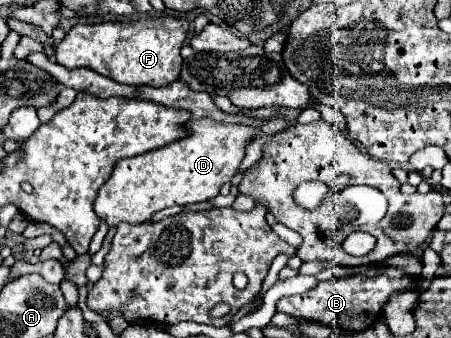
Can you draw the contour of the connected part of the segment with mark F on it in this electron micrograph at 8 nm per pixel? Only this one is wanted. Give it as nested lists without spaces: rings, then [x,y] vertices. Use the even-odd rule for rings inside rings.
[[[142,18],[140,30],[134,32],[130,22],[100,22],[100,24],[76,24],[68,36],[56,46],[56,62],[66,68],[90,68],[106,78],[112,78],[118,84],[134,84],[134,86],[166,86],[180,76],[182,56],[180,48],[184,46],[188,32],[188,22],[182,18]]]

